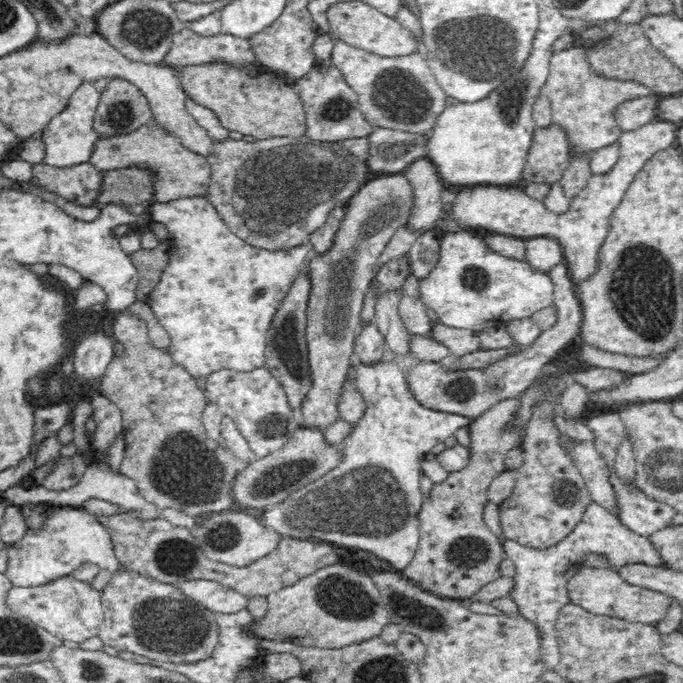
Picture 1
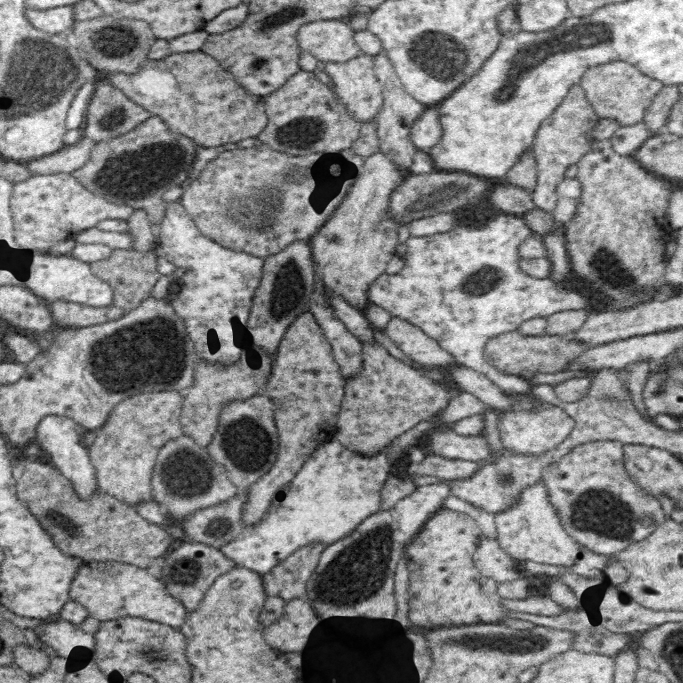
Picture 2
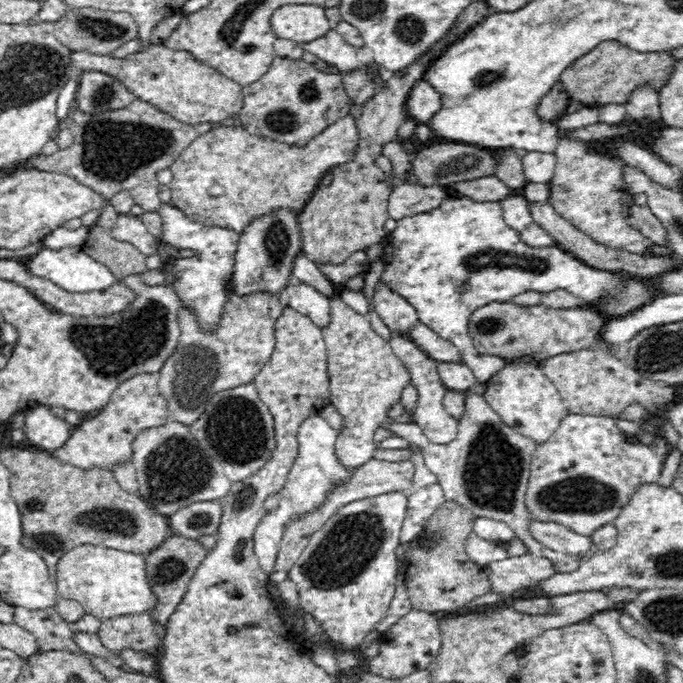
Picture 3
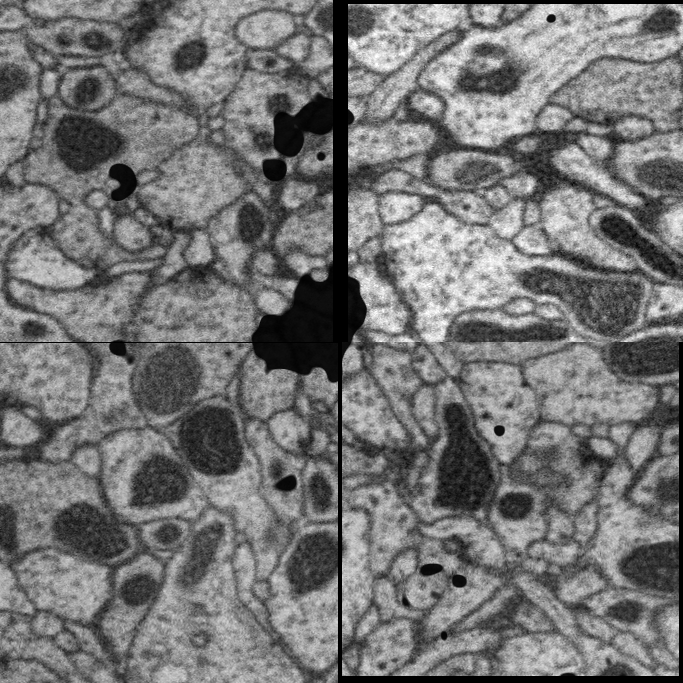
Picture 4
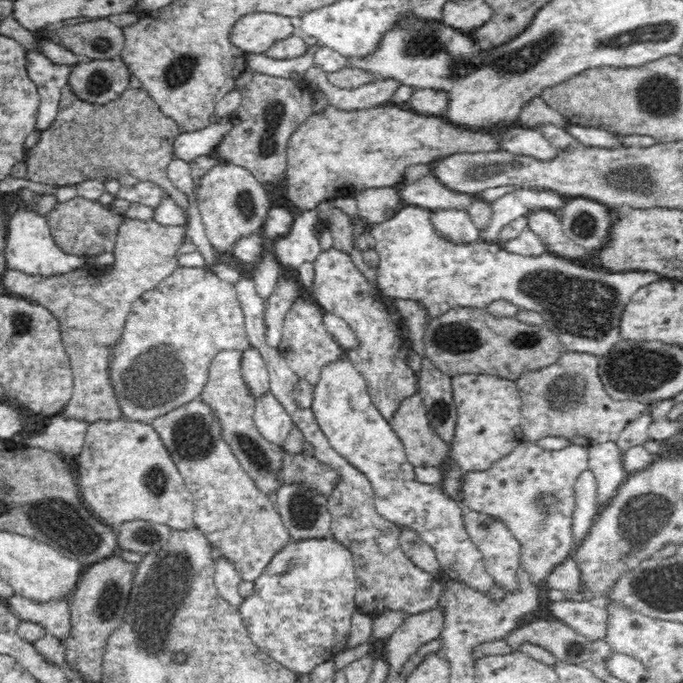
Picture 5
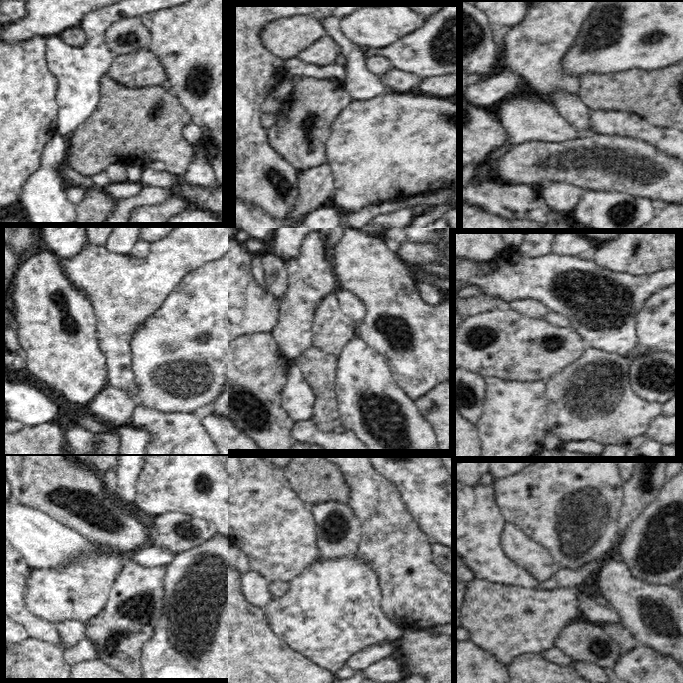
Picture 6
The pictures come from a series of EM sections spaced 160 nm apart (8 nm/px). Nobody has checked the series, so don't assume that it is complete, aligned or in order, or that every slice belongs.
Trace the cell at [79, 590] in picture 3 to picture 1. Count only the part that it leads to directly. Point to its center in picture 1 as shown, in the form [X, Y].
[215, 597]

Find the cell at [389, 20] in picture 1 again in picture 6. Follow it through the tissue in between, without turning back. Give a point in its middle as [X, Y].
[287, 38]

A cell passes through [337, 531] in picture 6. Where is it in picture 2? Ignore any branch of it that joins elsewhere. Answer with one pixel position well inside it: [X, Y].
[388, 398]

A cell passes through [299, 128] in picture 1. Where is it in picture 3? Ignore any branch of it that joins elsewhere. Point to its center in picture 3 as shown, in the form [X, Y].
[189, 90]

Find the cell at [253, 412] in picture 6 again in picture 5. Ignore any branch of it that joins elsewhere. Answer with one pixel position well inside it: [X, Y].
[226, 393]

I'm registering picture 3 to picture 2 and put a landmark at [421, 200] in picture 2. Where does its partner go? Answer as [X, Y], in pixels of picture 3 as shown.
[409, 180]

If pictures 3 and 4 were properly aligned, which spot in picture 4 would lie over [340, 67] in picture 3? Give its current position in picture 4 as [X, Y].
[320, 74]

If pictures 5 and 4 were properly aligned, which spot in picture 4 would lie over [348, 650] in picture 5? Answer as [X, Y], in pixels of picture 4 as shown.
[361, 639]

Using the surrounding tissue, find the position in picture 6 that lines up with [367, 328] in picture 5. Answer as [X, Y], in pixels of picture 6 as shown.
[402, 316]

